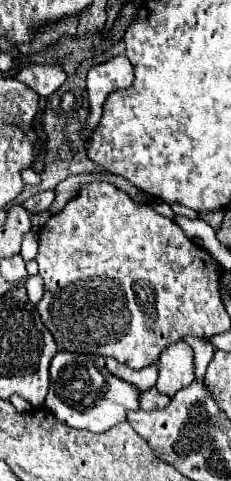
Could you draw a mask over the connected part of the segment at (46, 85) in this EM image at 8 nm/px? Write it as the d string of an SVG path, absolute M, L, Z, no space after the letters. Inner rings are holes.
M59 64L48 66L26 66L16 76L18 82L26 84L30 90L34 90L38 96L50 96L56 92L62 82L66 80L66 74Z

